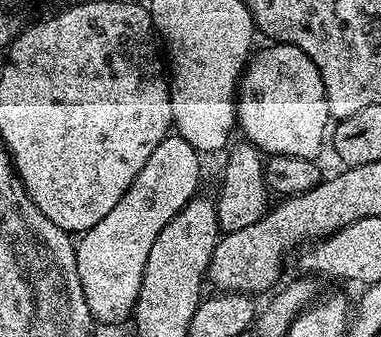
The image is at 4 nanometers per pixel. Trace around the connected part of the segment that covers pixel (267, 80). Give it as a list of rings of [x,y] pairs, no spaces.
[[[276,42],[268,46],[270,48],[263,49],[261,53],[258,51],[246,64],[245,71],[241,73],[241,83],[237,85],[236,99],[239,132],[242,132],[255,147],[262,148],[257,150],[269,156],[294,156],[317,160],[320,157],[321,147],[324,144],[326,147],[327,129],[331,124],[327,98],[323,90],[323,78],[315,62],[311,62],[311,58],[307,58],[303,50],[290,44]]]

